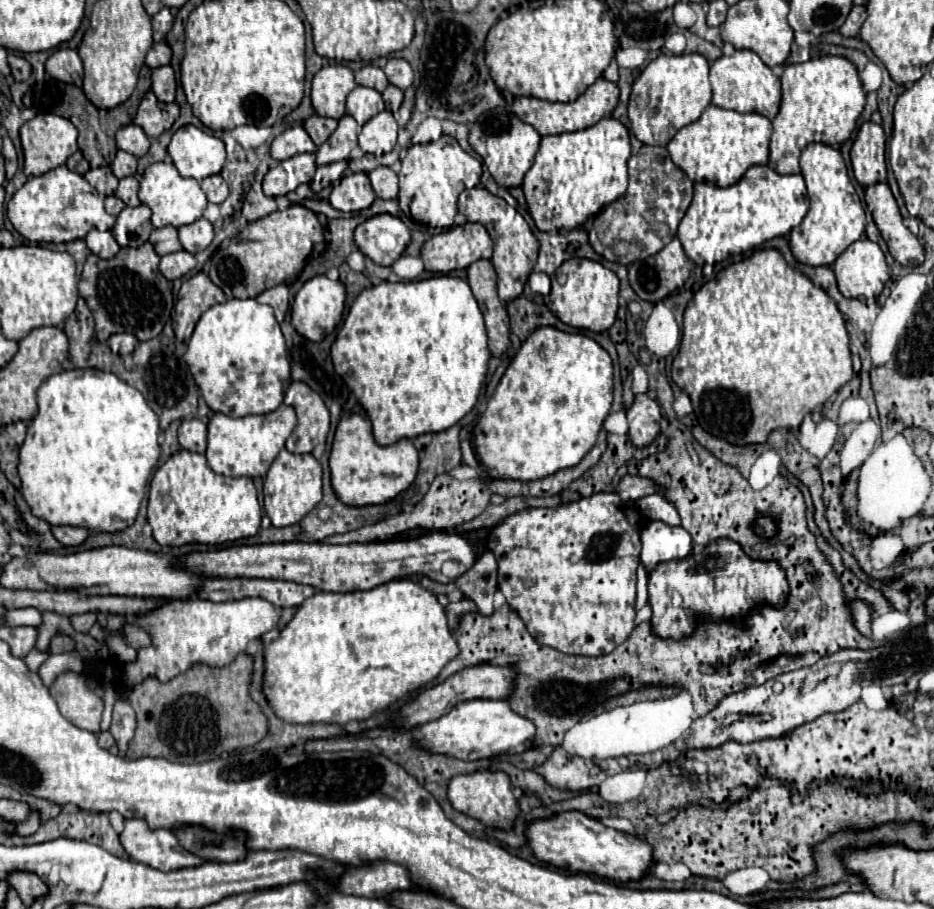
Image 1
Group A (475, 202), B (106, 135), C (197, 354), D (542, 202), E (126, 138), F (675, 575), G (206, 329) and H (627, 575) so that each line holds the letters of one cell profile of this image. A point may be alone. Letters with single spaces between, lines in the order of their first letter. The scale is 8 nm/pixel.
A
B
C G
D
E
F
H

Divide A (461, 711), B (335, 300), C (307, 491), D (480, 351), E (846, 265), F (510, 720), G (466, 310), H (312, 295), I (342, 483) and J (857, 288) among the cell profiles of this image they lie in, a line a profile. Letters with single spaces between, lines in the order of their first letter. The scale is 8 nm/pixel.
A F
B H
C
D G
E J
I

